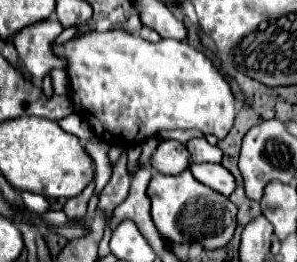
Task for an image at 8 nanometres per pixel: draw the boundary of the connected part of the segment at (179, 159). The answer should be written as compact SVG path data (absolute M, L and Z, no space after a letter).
M162 141L156 147L156 151L152 153L150 165L164 175L182 173L190 165L188 149L186 149L186 145L182 145L178 141Z

